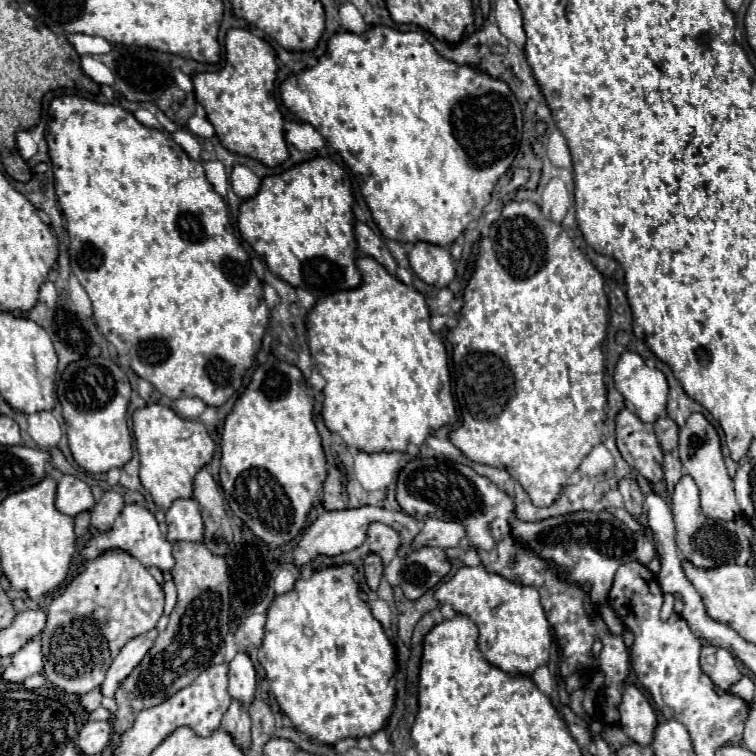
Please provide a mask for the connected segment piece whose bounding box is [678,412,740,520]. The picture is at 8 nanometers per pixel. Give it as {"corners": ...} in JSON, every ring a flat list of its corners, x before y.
{"corners":[[694,412,686,420,686,426,680,430,678,456,682,460,684,472,694,478,694,482,700,490,700,506,702,506,702,512,706,516,716,518,716,520,732,520,734,516,740,514,740,506,734,498,734,482,728,476,724,460,722,460,718,432,714,430,714,426,700,412]]}

